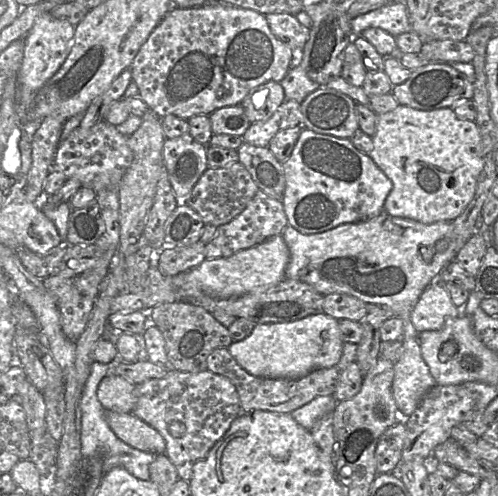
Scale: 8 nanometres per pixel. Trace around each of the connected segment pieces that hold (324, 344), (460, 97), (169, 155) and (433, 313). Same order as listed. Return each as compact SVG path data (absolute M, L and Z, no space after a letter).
M316 313L292 322L257 324L245 339L233 342L228 350L238 364L254 376L272 379L298 379L319 368L339 362L344 341L339 320Z
M427 63L411 70L409 78L402 84L394 86L391 94L399 105L413 109L430 111L442 108L452 108L464 100L472 100L474 95L473 82L448 63Z
M186 133L178 138L165 139L163 157L168 179L177 199L185 200L209 168L207 146Z
M439 279L431 284L420 296L411 312L411 321L420 333L427 330L440 330L448 320L462 315L444 284Z

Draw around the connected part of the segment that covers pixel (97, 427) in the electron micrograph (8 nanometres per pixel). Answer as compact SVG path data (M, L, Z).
M94 361L91 372L85 383L84 390L80 399L81 408L81 454L82 457L89 457L99 454L103 458L103 470L105 474L116 466L122 466L133 476L141 480L150 480L149 466L156 455L150 452L136 449L122 441L111 429L105 409L97 398L97 389L101 380L110 373L112 365Z

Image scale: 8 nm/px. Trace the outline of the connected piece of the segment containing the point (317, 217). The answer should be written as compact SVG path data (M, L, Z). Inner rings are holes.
M303 128L289 159L283 163L285 191L282 204L288 225L303 234L325 232L345 223L365 222L384 212L384 203L393 188L392 181L373 159L357 150L350 139L316 133Z

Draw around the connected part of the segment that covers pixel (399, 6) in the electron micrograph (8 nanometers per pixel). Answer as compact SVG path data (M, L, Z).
M404 2L390 3L374 11L359 15L350 21L353 37L368 28L381 28L397 37L411 31L408 10Z

